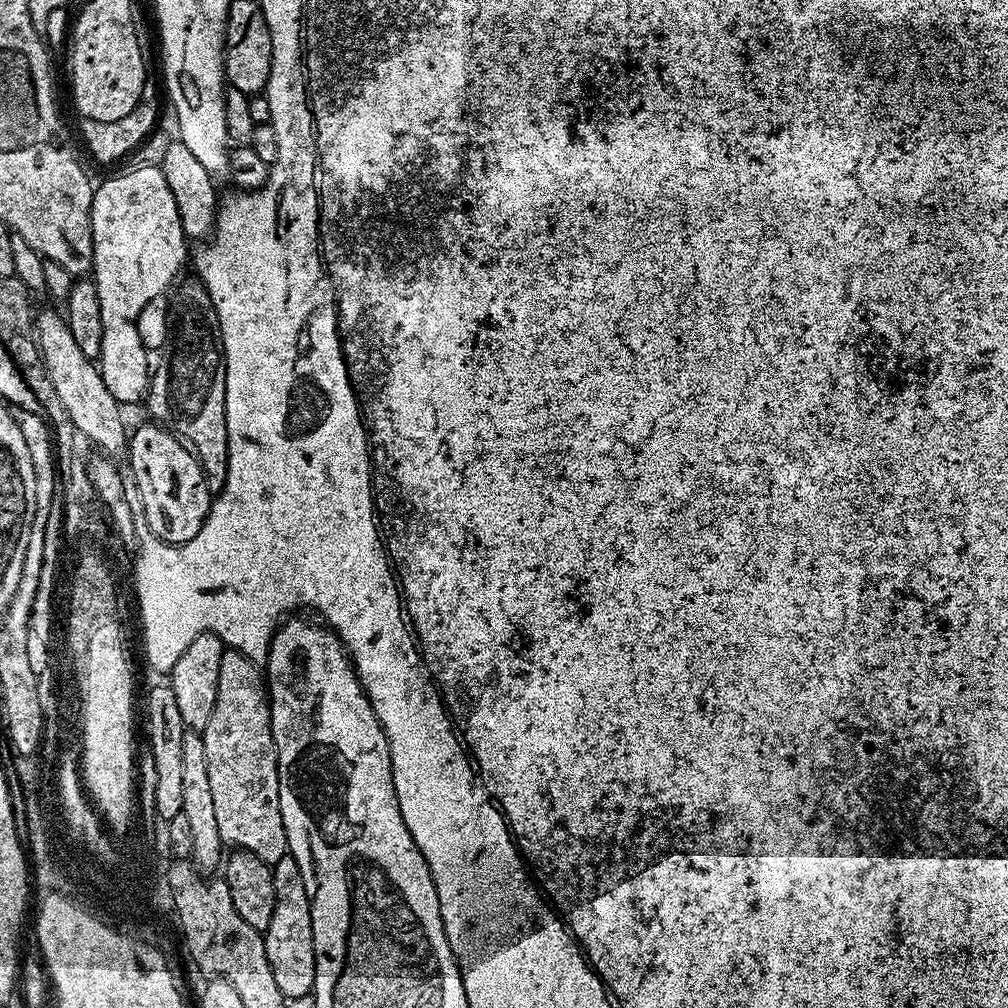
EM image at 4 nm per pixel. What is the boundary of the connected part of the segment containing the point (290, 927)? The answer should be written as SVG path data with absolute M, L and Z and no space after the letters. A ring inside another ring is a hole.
M286 855L272 865L274 878L274 914L270 926L263 932L264 950L274 972L274 982L287 999L313 995L316 987L316 955L312 941L312 903L302 882L302 870L293 856Z

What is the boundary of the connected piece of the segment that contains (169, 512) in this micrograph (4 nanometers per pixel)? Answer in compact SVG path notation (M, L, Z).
M147 422L136 433L131 433L130 443L126 448L126 456L132 459L132 476L136 479L135 495L145 507L146 521L149 522L150 530L158 538L168 544L184 544L190 542L204 527L204 520L208 516L210 507L210 493L206 486L204 471L192 449L183 440L177 440L171 432L161 428L155 422Z

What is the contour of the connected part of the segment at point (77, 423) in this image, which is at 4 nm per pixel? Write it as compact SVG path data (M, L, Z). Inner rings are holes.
M56 312L35 313L34 337L40 349L40 358L48 372L48 378L54 384L62 406L70 418L70 422L81 437L84 436L104 454L123 453L126 448L126 432L124 436L124 420L120 417L122 405L116 396L106 390L106 382L102 382L99 367L82 354L78 342L74 342L74 334L70 334L70 326L65 317Z

